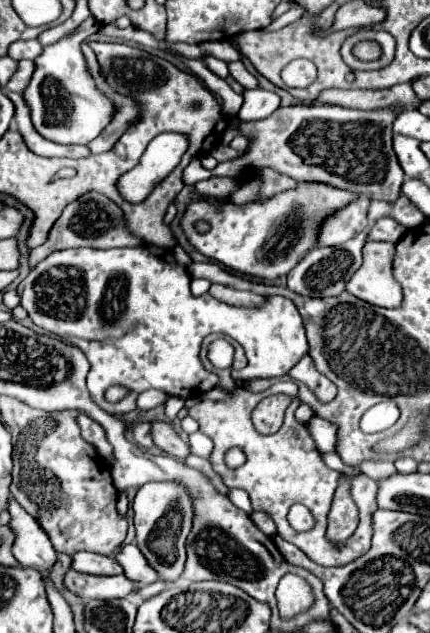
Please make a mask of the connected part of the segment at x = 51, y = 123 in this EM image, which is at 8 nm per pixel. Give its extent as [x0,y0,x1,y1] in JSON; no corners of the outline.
[23,19,115,145]

